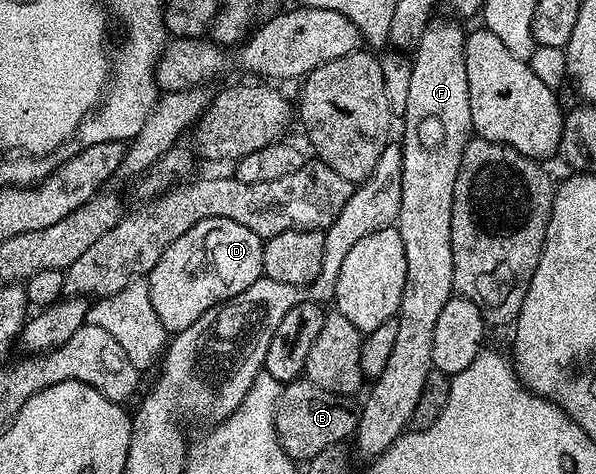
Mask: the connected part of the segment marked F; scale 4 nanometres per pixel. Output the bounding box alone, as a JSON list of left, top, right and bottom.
[356,22,474,457]

